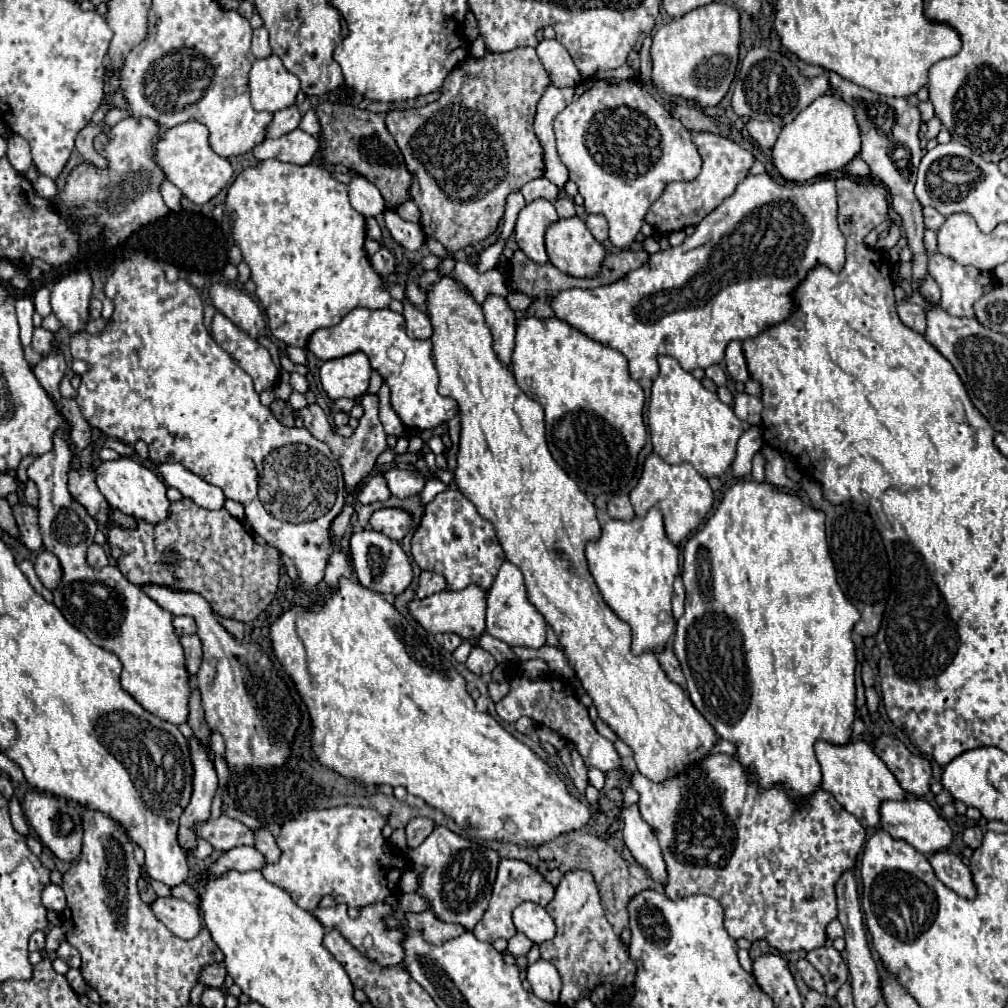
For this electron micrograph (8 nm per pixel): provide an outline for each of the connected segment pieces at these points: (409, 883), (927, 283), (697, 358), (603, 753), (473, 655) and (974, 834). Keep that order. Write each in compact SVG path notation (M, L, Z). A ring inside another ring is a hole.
M407 870L401 876L399 881L399 889L403 893L416 892L418 887L419 877L412 870Z
M928 275L924 281L922 281L922 287L920 287L920 293L928 299L928 301L932 301L932 303L938 303L940 301L940 289L938 289L938 285L936 285L936 281Z
M762 173L762 175L748 175L744 181L738 183L736 191L732 197L728 197L720 207L716 207L710 215L706 215L698 225L696 225L696 231L686 237L686 241L678 247L670 247L668 251L658 251L654 255L650 255L648 263L644 263L640 269L628 273L626 277L622 277L620 281L616 283L610 283L610 285L604 285L604 287L596 287L596 289L566 289L562 293L558 293L554 299L552 299L552 309L556 313L556 317L560 321L566 321L568 325L572 325L574 329L578 329L580 333L588 335L590 339L602 343L602 345L608 345L616 351L620 351L626 359L628 359L628 369L630 369L630 375L638 381L638 379L656 379L658 377L658 355L670 355L674 357L680 367L684 371L694 371L696 367L700 369L708 369L708 365L720 365L722 359L724 359L724 351L726 351L726 345L730 341L736 341L736 339L750 339L750 337L756 337L760 335L764 329L780 323L780 321L786 321L794 309L796 309L796 303L794 303L794 291L796 287L804 281L804 277L808 275L808 271L812 271L814 267L828 267L830 271L838 273L842 267L844 267L844 247L846 247L846 239L838 227L838 221L836 221L836 215L838 215L838 205L836 205L836 185L834 181L830 179L816 179L812 183L776 183L768 173ZM692 279L692 293L670 293L670 291L678 291L682 289L688 281Z
M512 675L510 685L512 685L510 693L502 701L496 703L496 711L504 721L514 723L520 715L528 715L536 723L558 731L562 737L566 737L568 741L572 741L576 745L576 749L582 755L586 767L592 765L592 767L598 767L604 773L608 773L610 769L616 769L616 767L622 765L622 759L614 751L614 745L594 729L594 725L588 717L588 709L574 697L570 687L562 679L550 677L550 679L530 681L522 675Z
M474 647L466 659L466 667L476 675L484 675L484 657L492 657L492 655L480 647Z
M970 827L970 829L966 829L964 835L962 835L962 839L964 839L964 843L966 843L968 847L978 849L978 847L980 847L980 841L982 841L982 831L980 831L980 827Z

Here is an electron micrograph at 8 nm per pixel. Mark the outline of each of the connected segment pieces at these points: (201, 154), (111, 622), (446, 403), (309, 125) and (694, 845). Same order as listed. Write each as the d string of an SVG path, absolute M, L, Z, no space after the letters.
M188 121L172 129L166 129L164 133L160 133L154 149L156 149L156 161L164 169L166 179L174 183L184 193L186 199L198 205L208 203L212 197L216 197L232 177L230 161L212 151L208 141L208 127L200 125L198 121Z
M64 431L54 435L54 449L36 457L28 467L28 477L40 491L40 533L44 547L52 551L62 565L64 577L54 591L54 605L66 621L80 629L94 645L112 651L124 665L122 687L152 715L174 725L188 719L188 697L192 695L190 673L178 635L174 633L172 613L152 601L138 585L132 585L118 567L108 565L92 569L86 563L86 549L94 543L96 521L68 493L68 469L72 453L64 441Z
M356 307L338 325L312 333L308 339L308 349L322 361L344 357L354 351L364 351L372 363L372 369L380 371L382 379L390 385L390 407L412 431L434 429L458 413L456 401L438 393L438 373L432 359L432 341L410 339L404 329L402 313L390 309Z
M310 109L304 117L302 117L302 121L300 121L300 125L298 125L300 129L304 129L306 133L310 133L310 135L314 135L316 139L320 137L320 133L322 133L322 127L320 127L320 121L318 121L318 117L316 117L316 111L314 109Z
M716 753L716 755L708 755L704 759L700 759L696 765L688 765L688 769L684 769L680 775L668 777L662 783L654 783L650 779L646 779L644 775L640 775L638 771L632 773L628 777L628 785L634 787L640 795L638 807L640 807L640 815L642 819L654 829L658 841L660 841L660 849L662 849L662 857L666 861L668 867L668 883L666 883L666 897L676 901L676 897L690 897L690 895L710 895L714 897L722 907L724 907L724 927L728 931L728 935L732 939L740 939L746 937L748 941L756 941L756 939L766 939L774 949L778 951L796 951L796 949L806 949L812 951L816 947L822 947L826 941L826 925L836 917L838 909L836 909L836 881L840 879L840 875L848 869L854 869L856 865L856 857L864 845L866 839L866 831L860 825L860 821L850 815L828 791L818 791L814 793L808 803L806 809L796 809L796 803L790 801L786 797L786 793L780 787L772 787L772 789L760 789L742 769L742 765L736 761L736 757L726 755L726 753Z

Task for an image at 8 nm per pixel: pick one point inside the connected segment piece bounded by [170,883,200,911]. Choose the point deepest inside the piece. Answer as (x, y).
(183, 891)

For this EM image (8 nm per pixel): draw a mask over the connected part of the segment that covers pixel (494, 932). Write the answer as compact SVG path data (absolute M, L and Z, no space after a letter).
M502 859L498 865L498 877L494 883L490 907L484 913L484 917L478 921L478 925L474 927L476 939L488 941L488 943L494 943L500 937L510 939L512 935L516 935L516 927L512 923L512 909L524 901L542 903L542 907L546 907L552 897L554 897L554 887L550 883L546 883L544 877L536 869L532 869L528 863L518 861L518 859Z

